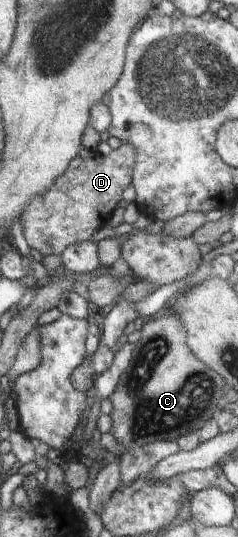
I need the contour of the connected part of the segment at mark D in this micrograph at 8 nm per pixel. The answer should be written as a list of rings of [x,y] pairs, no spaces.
[[[122,142],[119,148],[112,149],[106,156],[99,151],[81,147],[81,152],[70,162],[66,172],[49,189],[35,196],[23,210],[23,234],[29,248],[46,257],[61,254],[69,244],[91,241],[91,236],[101,226],[108,226],[111,214],[123,196],[123,190],[131,184],[134,164],[135,149],[129,142]]]

